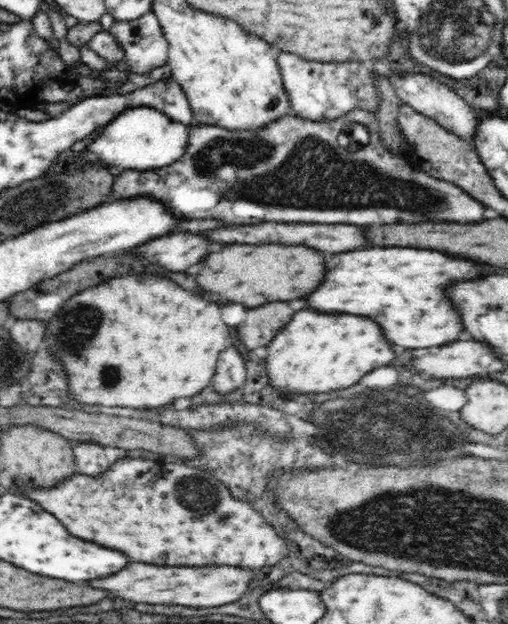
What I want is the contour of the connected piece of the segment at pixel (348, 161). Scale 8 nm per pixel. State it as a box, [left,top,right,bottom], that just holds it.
[112,109,483,224]

